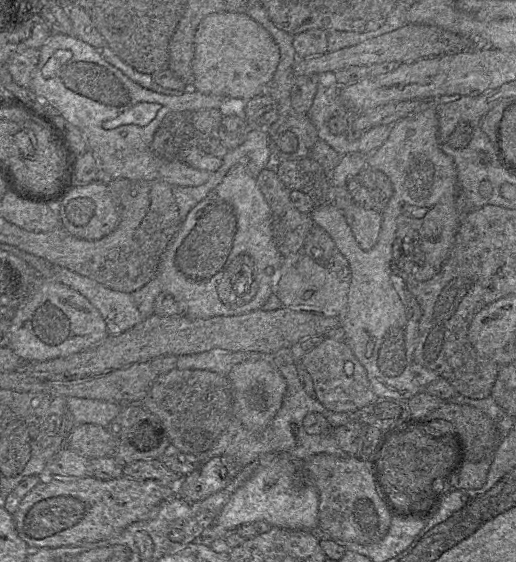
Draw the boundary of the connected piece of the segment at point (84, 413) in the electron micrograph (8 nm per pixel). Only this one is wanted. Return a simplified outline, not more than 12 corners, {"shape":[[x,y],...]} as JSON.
{"shape":[[68,397],[75,425],[107,427],[124,405]]}

